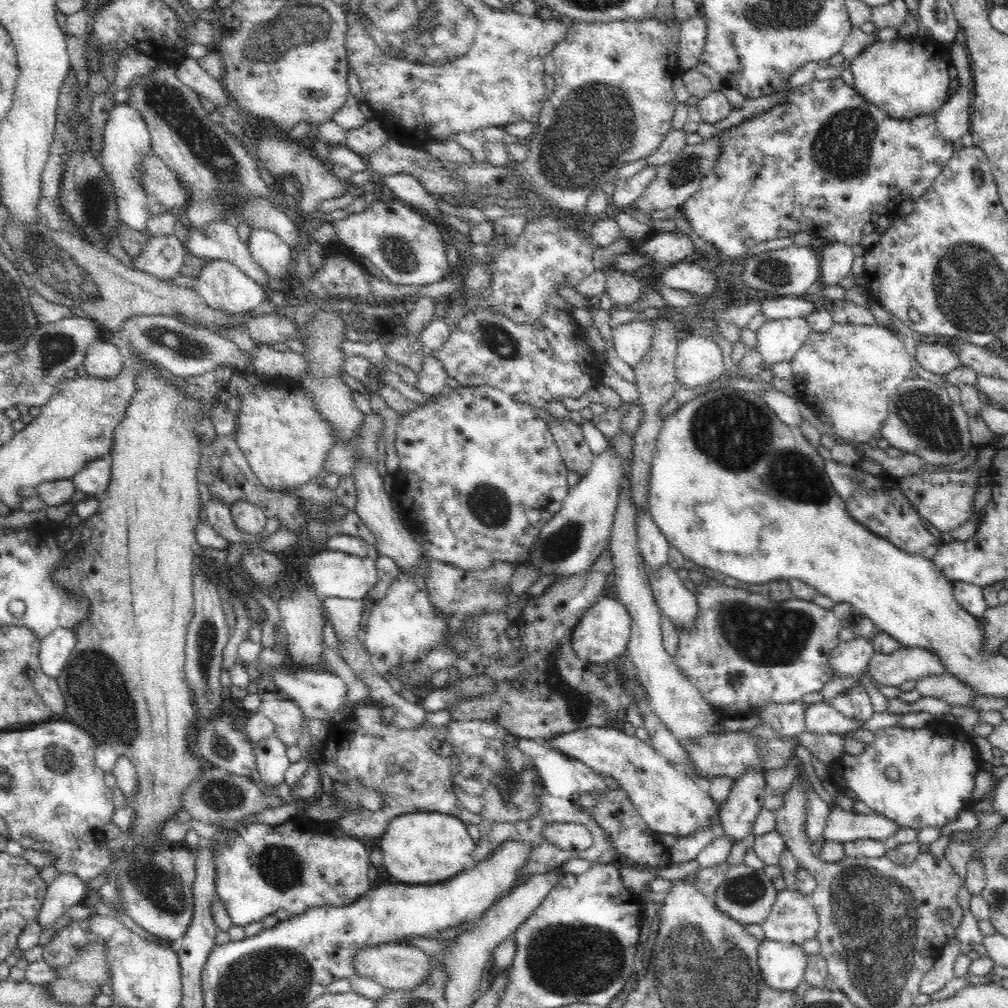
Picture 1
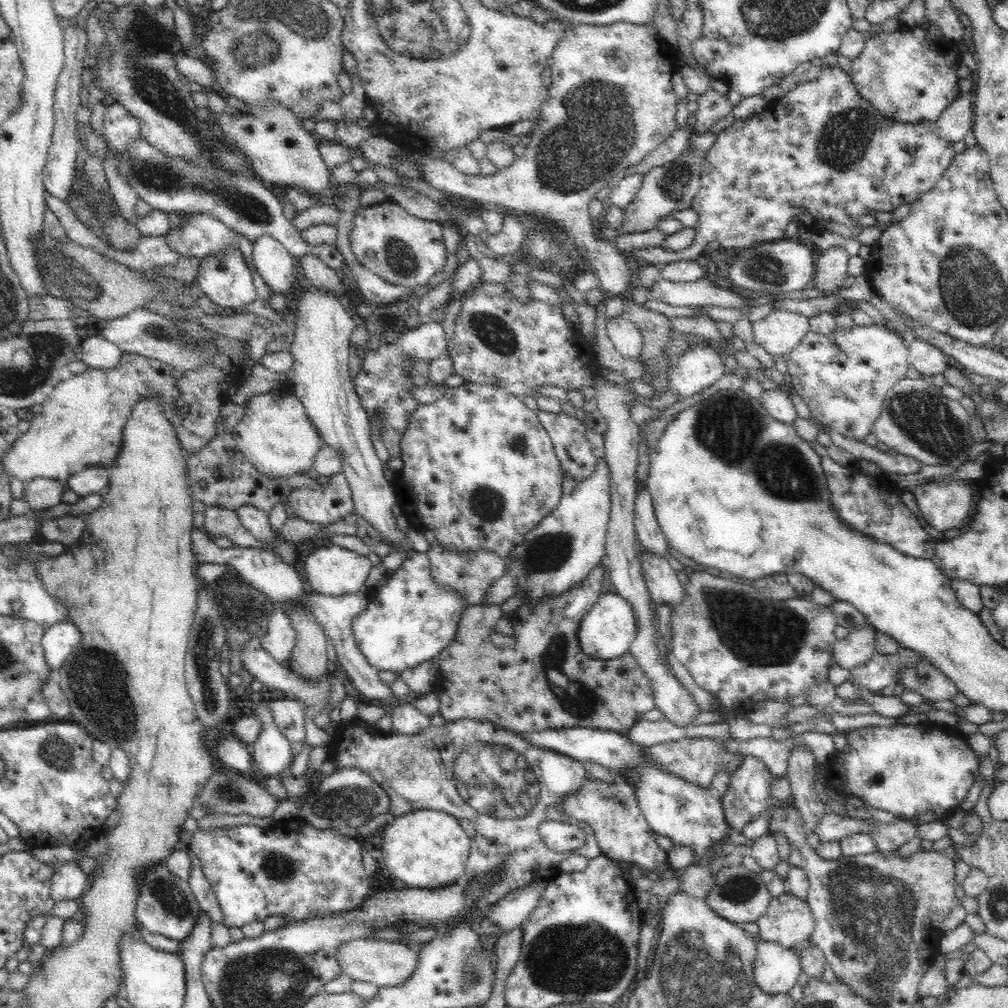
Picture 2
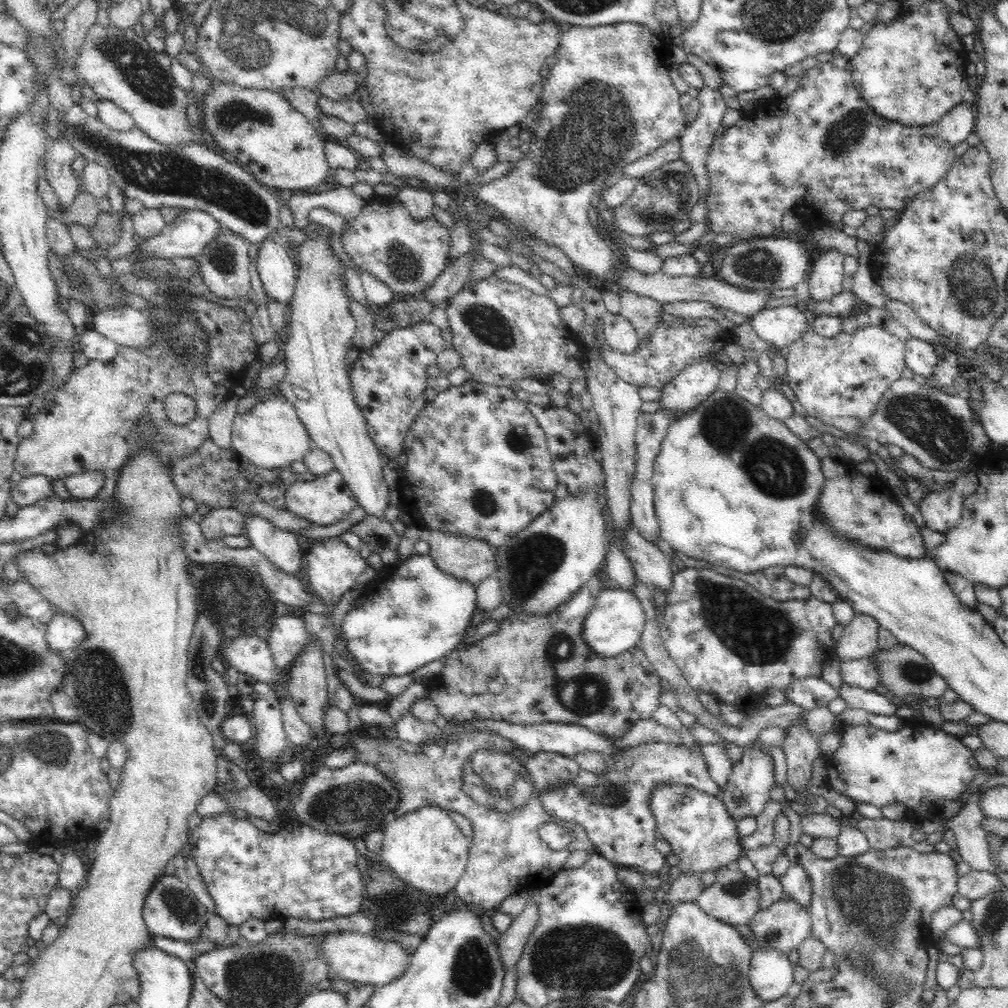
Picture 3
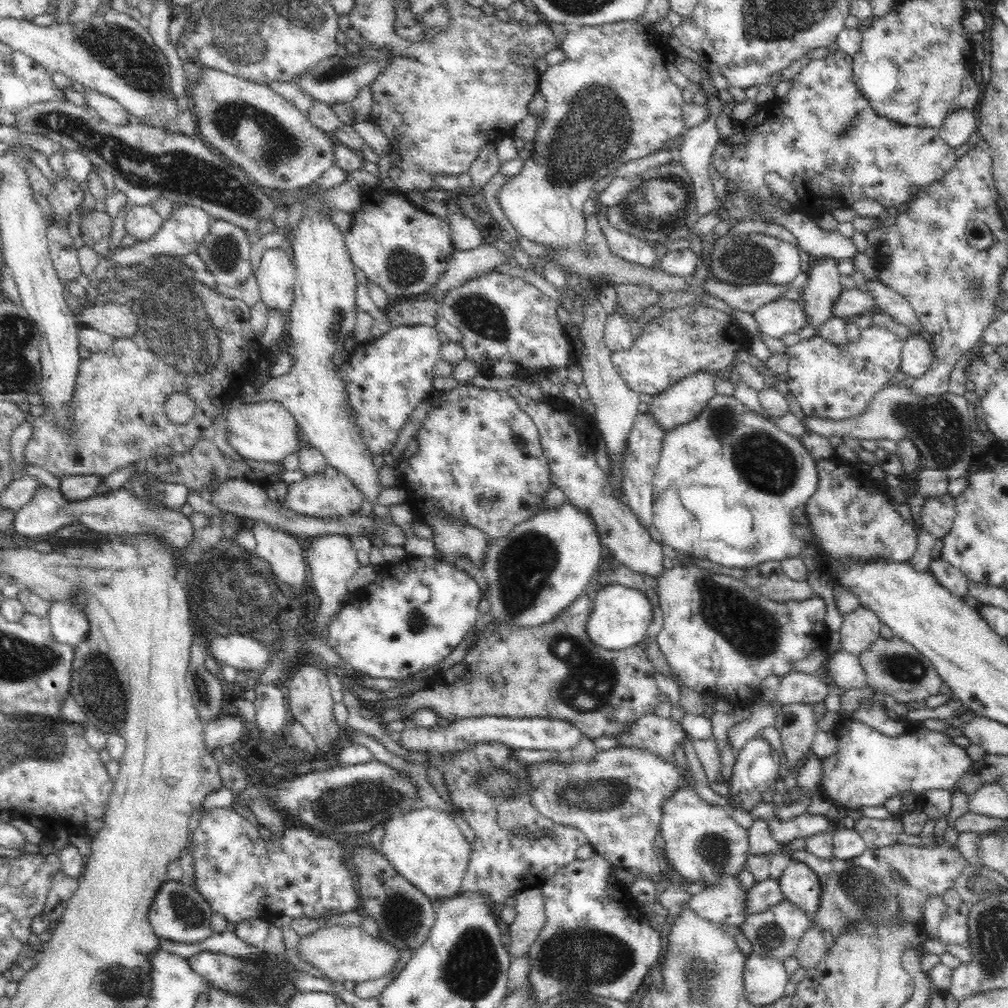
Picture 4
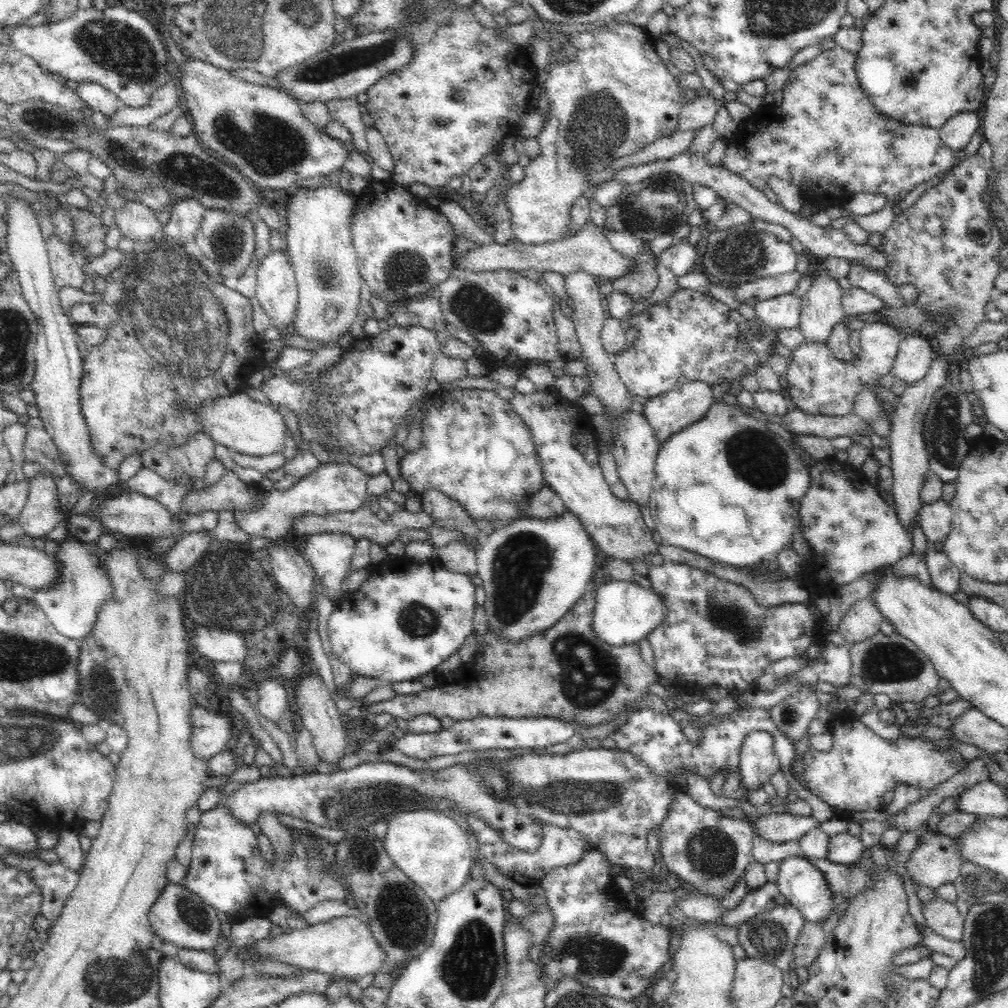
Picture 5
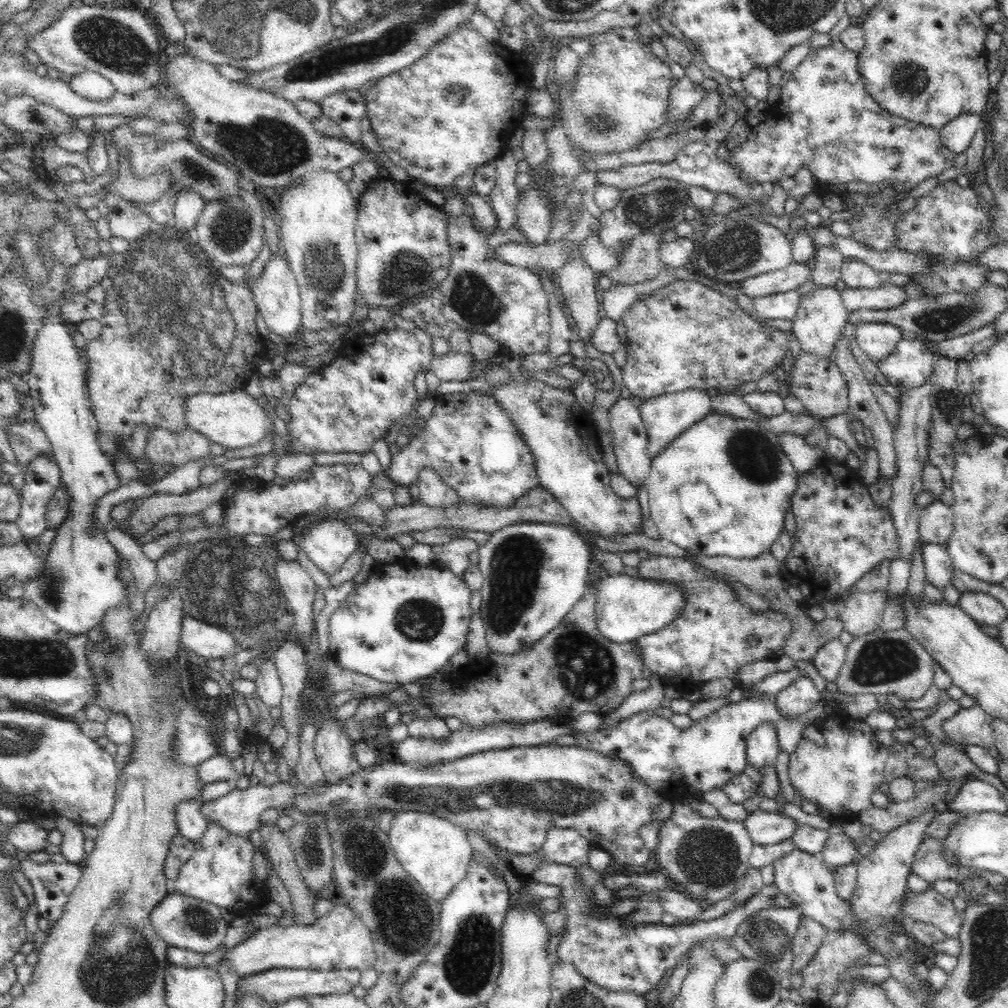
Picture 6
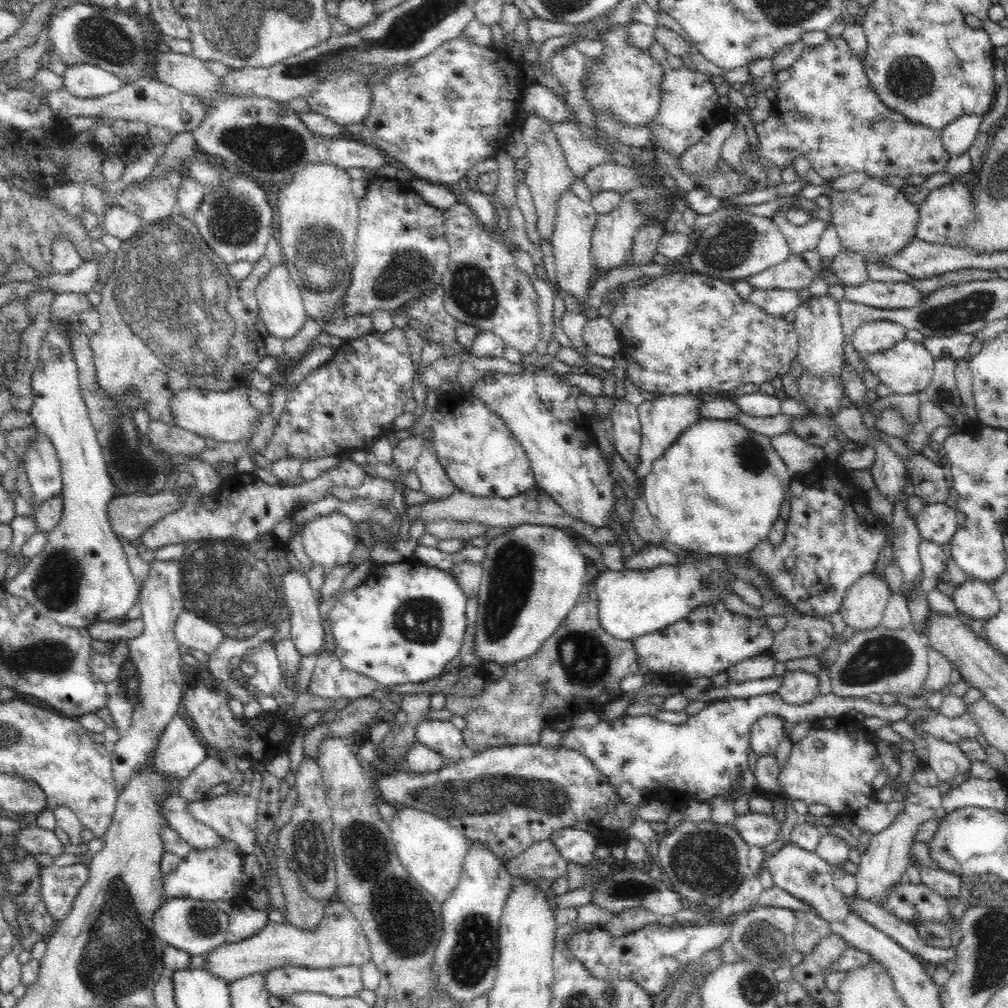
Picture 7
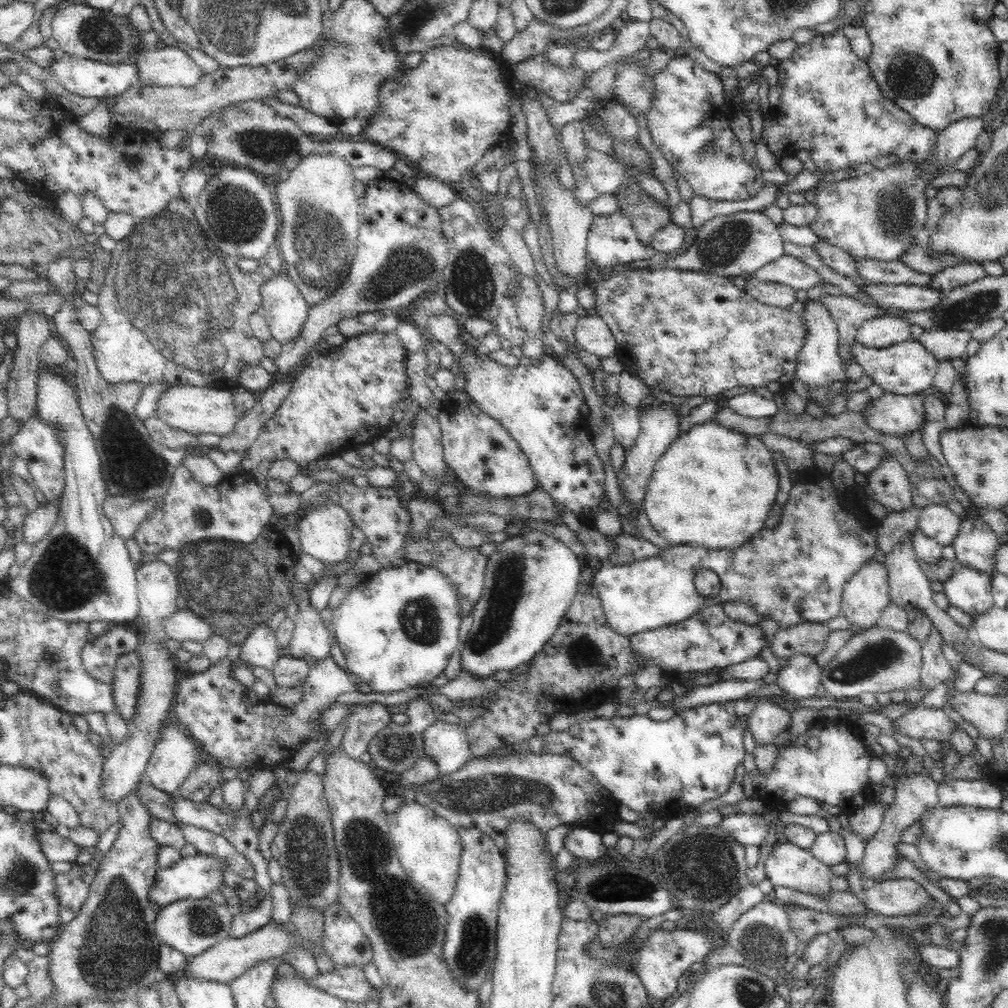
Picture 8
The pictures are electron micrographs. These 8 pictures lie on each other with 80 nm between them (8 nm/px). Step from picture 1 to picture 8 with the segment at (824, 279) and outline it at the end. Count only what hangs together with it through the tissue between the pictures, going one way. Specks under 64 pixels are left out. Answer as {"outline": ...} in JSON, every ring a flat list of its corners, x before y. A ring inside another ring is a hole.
{"outline":[[807,300,800,316,807,334,797,360,796,378,808,387,822,387,835,381,843,382,846,370,840,359,840,334,830,309,822,305,820,300]]}

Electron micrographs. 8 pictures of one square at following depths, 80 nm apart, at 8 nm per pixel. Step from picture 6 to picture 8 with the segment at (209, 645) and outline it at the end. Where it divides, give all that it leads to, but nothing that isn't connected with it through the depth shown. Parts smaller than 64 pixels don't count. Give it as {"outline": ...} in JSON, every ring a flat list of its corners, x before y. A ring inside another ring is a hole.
{"outline":[[188,608,178,609,172,617,166,619,163,629,170,639,199,642,202,645,211,636,216,635,211,624]]}

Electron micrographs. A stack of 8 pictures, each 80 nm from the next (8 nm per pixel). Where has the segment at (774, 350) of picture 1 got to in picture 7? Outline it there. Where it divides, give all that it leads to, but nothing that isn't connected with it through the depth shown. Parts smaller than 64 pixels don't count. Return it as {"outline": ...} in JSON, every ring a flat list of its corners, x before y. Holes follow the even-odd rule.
{"outline":[[752,289,749,302,771,316,782,316,795,312,801,304,796,290]]}

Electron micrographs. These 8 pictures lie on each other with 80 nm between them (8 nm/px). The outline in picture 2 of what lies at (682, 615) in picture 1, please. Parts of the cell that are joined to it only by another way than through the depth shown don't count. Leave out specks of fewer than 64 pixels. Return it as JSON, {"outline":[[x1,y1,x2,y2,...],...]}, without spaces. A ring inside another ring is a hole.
{"outline":[[640,546,644,581,655,606,666,605,672,611,681,605,686,591,666,557,652,555]]}

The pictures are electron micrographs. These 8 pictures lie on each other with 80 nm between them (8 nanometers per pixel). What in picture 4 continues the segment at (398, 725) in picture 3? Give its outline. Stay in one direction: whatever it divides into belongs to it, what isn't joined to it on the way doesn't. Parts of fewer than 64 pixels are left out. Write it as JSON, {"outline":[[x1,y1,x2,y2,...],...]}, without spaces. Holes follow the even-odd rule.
{"outline":[[483,716,483,717,474,717,467,719,460,719,457,721,451,721,447,727,441,727,439,725,430,726,416,726,412,719,406,718,403,720,404,727,400,731,401,739,398,741,398,744,401,745,406,750,410,751,427,751,434,753,448,753,448,752,458,752,462,748,470,748,472,744,476,742,485,742,486,744,492,744,492,742,505,744,513,750,519,750,521,748,526,748,528,750,549,750,564,752,565,750,572,750,581,740,582,737,585,737,583,732,580,732,580,729,574,724,569,723,565,720,558,719,519,719,519,718,506,718,506,717,497,717,497,716]]}

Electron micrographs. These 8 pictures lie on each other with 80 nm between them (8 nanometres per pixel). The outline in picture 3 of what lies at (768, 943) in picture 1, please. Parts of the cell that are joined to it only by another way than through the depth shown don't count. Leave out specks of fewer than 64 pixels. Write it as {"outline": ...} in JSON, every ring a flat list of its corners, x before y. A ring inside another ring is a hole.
{"outline":[[759,948,753,950,749,968,750,984,754,992,766,1002,778,1000,786,995,788,987,794,982,794,964,788,959,788,955,775,948]]}

